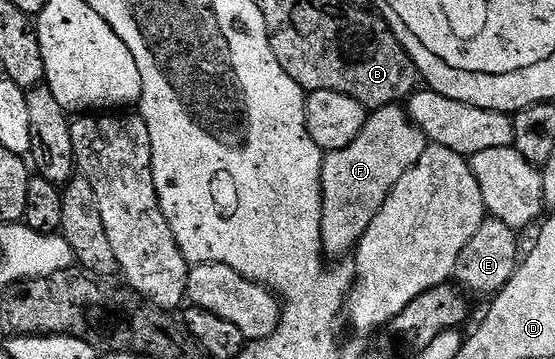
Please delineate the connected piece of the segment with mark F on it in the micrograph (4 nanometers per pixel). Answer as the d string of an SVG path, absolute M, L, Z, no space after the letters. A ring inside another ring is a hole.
M388 104L382 108L372 109L371 114L366 115L365 125L359 134L359 138L355 138L355 142L351 142L351 146L343 146L343 150L335 150L328 153L321 162L321 235L323 237L323 252L326 257L337 256L333 258L345 258L345 256L354 251L357 247L357 241L363 238L363 234L367 230L367 226L371 226L371 222L375 218L375 214L379 214L379 210L383 206L383 202L387 202L387 198L391 194L391 190L399 182L399 178L403 178L403 174L407 174L407 170L411 170L411 166L415 166L415 162L419 162L419 158L423 158L427 141L423 130L419 130L417 125L409 118L408 111L401 104Z

